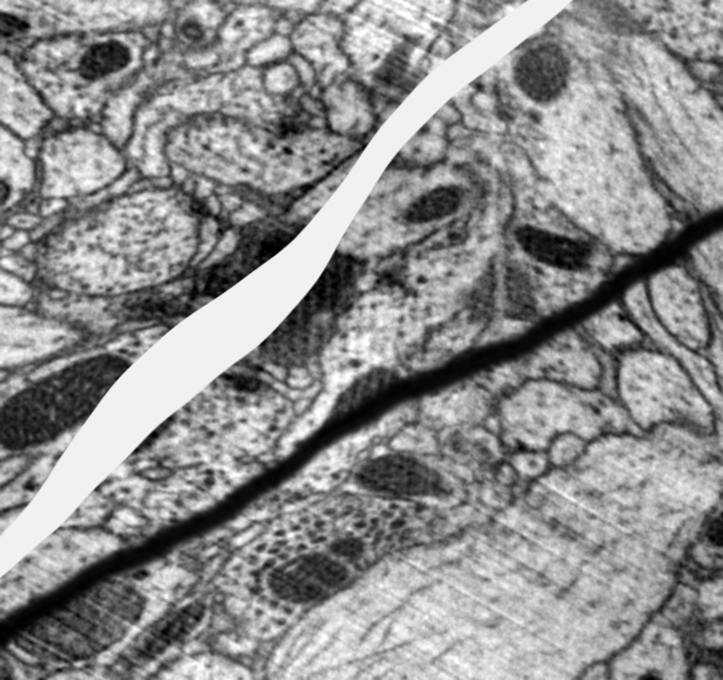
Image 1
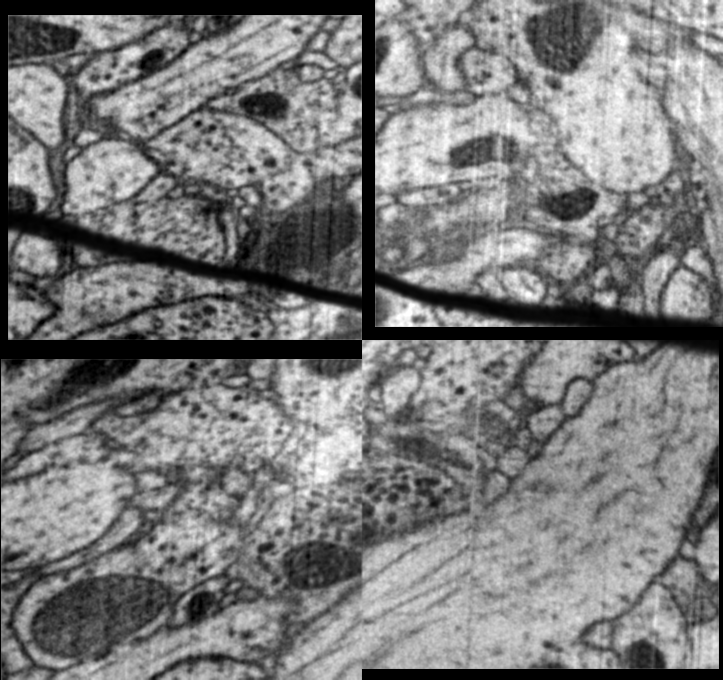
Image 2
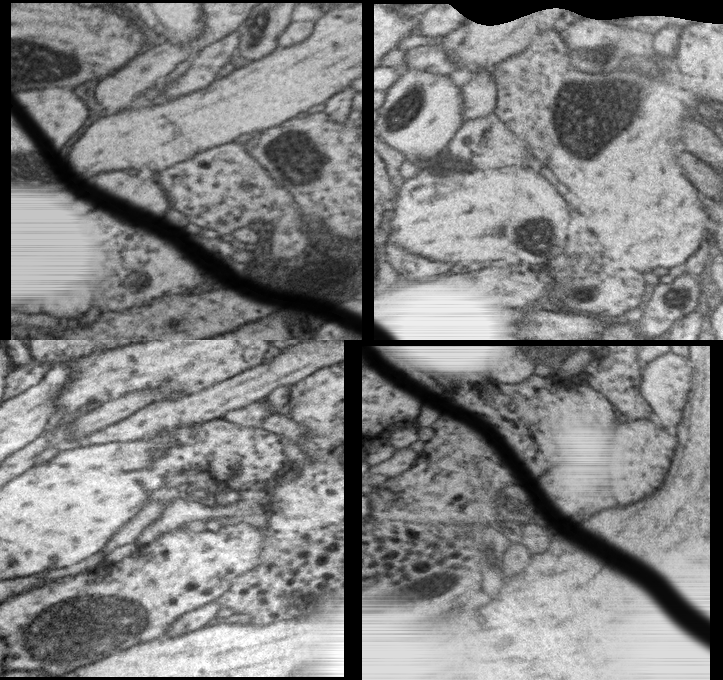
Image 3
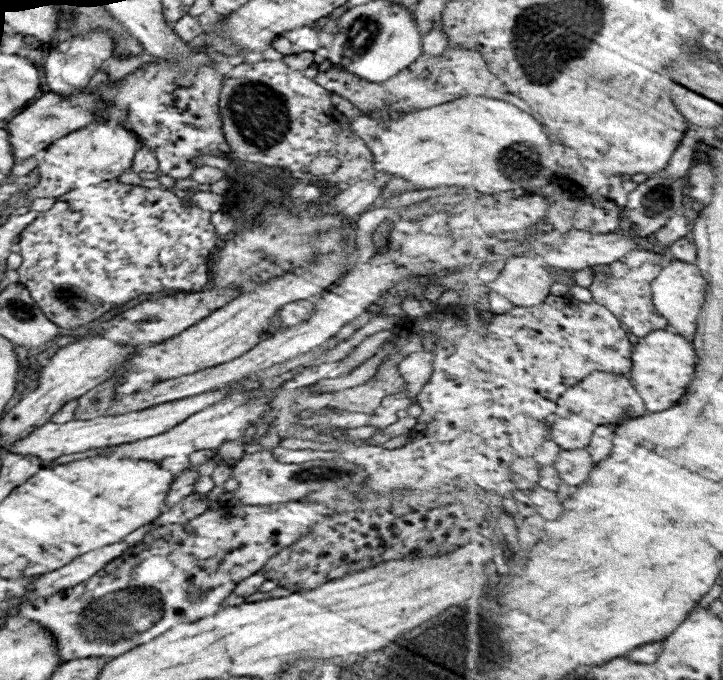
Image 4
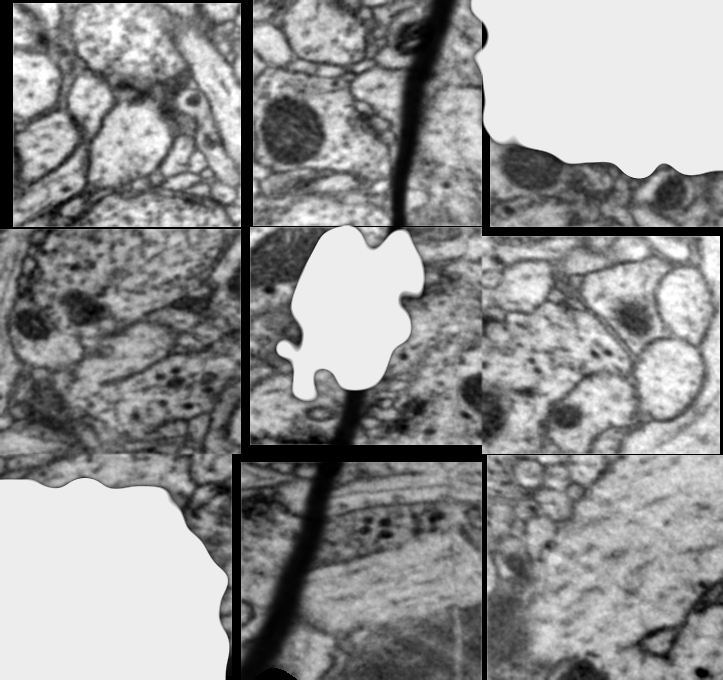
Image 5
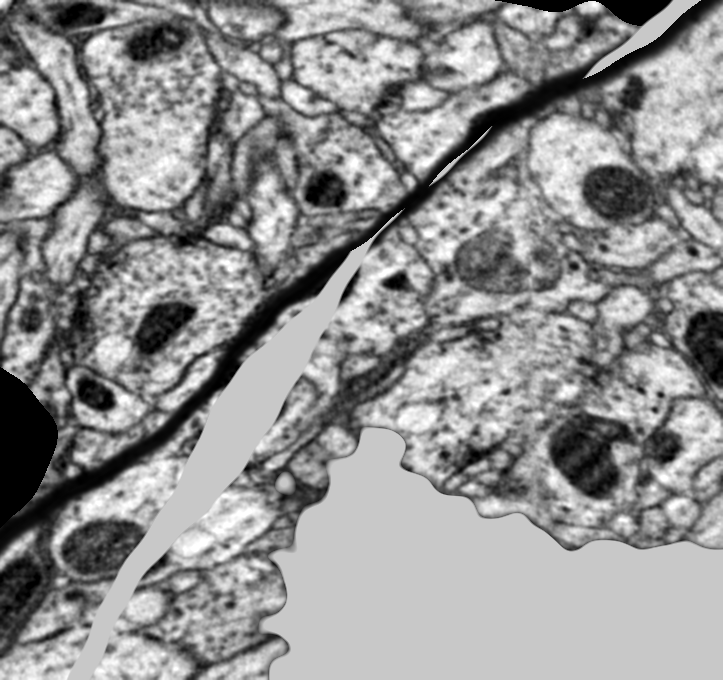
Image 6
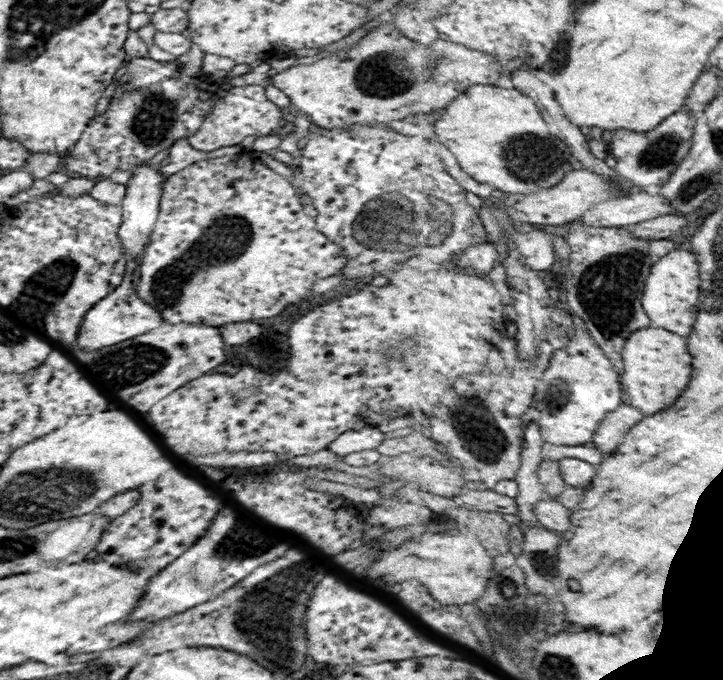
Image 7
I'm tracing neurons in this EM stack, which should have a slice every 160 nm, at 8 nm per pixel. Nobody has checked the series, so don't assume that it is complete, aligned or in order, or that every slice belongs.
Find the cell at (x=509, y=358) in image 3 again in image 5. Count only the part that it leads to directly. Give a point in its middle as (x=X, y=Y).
(x=528, y=285)

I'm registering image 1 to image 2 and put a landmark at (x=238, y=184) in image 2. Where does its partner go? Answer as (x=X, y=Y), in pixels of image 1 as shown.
(x=215, y=181)

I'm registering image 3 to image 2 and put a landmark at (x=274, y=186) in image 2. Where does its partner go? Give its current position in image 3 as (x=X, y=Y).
(x=283, y=235)

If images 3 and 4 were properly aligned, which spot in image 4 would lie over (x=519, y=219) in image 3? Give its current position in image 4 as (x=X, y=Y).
(x=480, y=147)

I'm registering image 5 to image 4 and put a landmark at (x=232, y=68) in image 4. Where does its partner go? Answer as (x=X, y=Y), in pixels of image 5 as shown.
(x=265, y=74)

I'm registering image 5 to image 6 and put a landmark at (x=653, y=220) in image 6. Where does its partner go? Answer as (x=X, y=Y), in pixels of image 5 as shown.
(x=591, y=194)

